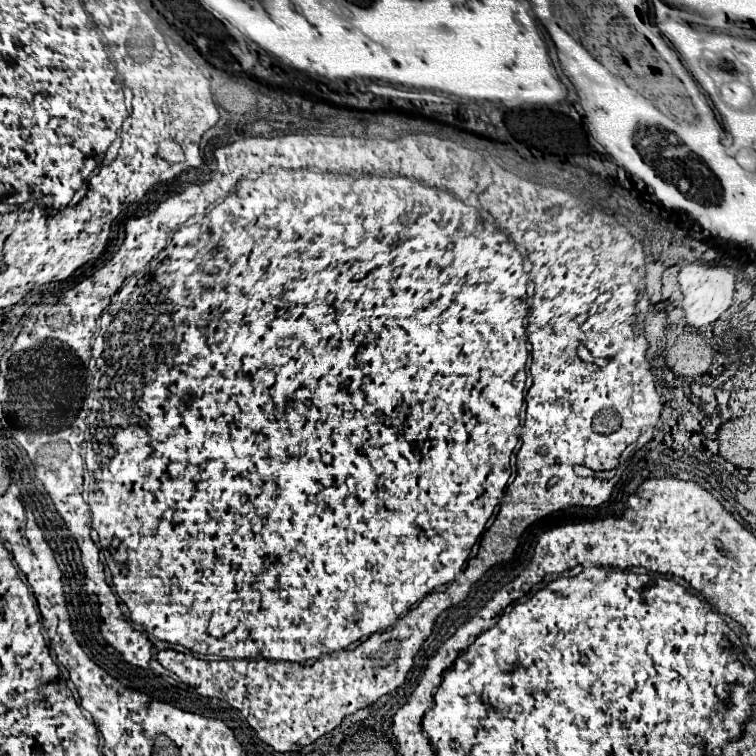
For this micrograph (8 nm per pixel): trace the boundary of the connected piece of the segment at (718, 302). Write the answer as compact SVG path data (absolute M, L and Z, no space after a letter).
M686 264L678 272L678 282L680 282L682 294L684 294L682 306L684 306L684 312L686 312L686 320L694 328L702 328L702 326L716 322L722 316L722 312L726 312L732 304L734 272L730 268L706 266L706 264Z

